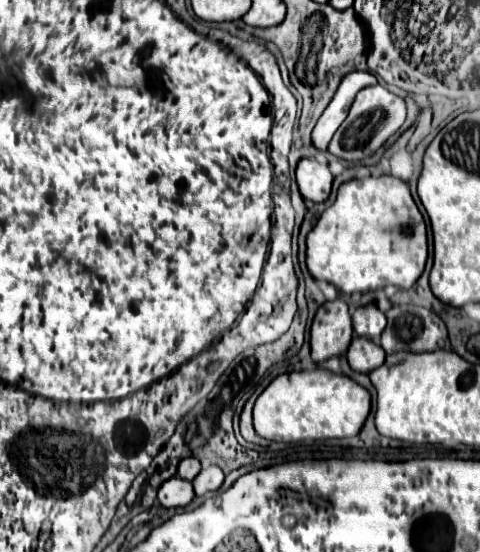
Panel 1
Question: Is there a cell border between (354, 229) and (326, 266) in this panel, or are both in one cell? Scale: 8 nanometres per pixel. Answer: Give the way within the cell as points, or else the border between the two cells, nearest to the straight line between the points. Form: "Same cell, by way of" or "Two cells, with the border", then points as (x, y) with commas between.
Same cell, by way of (329, 267)

